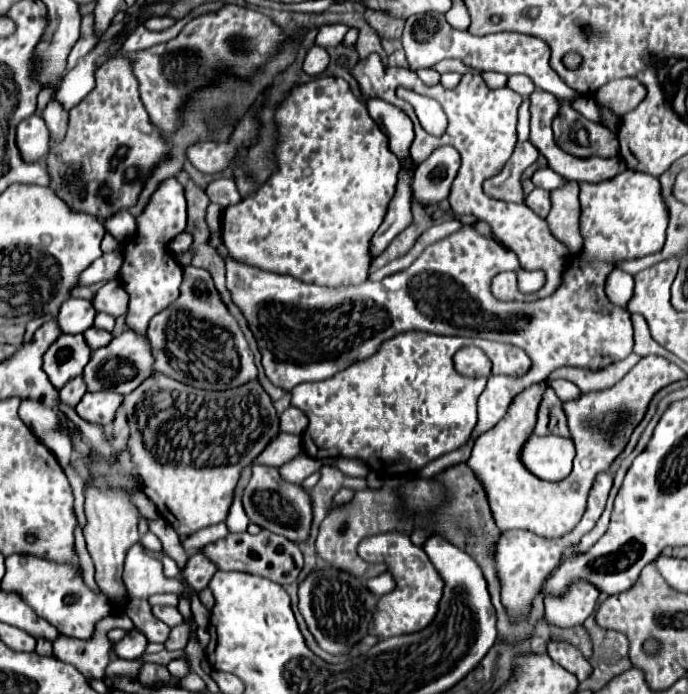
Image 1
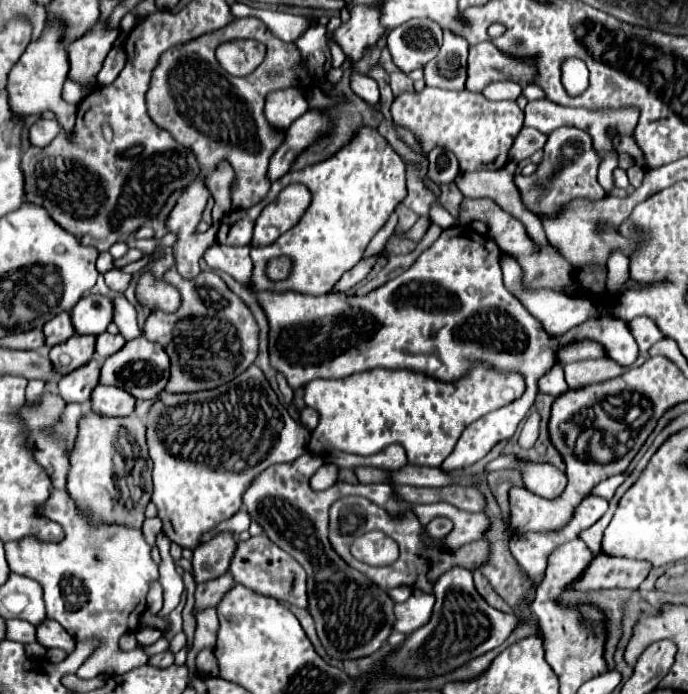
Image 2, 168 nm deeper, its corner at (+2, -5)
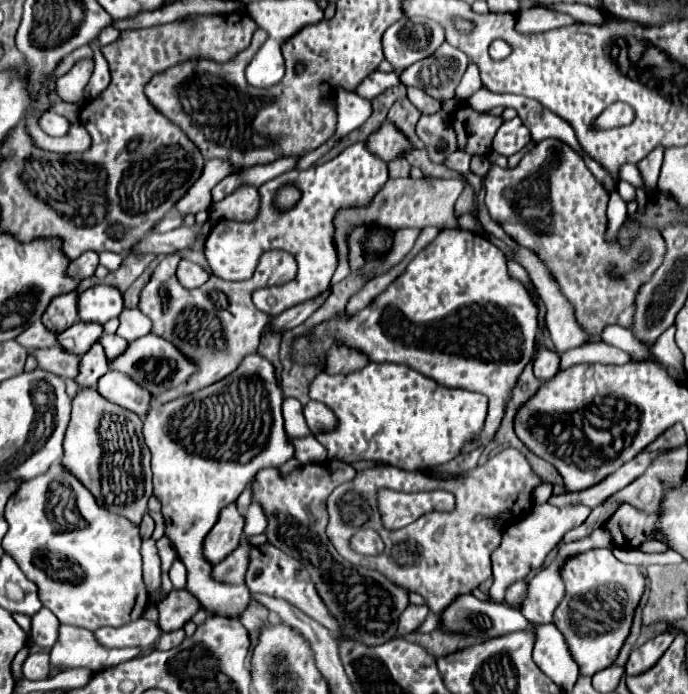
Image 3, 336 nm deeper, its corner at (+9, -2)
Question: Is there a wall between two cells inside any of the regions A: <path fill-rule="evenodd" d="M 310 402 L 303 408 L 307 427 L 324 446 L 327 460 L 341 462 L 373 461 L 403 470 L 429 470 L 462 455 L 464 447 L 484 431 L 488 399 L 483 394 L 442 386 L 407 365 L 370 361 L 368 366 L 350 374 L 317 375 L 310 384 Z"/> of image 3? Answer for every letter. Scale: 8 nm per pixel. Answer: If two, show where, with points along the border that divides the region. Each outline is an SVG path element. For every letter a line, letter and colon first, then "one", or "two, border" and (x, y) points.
A: two, border (310, 400), (322, 401), (337, 418), (335, 429), (330, 432), (318, 433), (315, 436)

